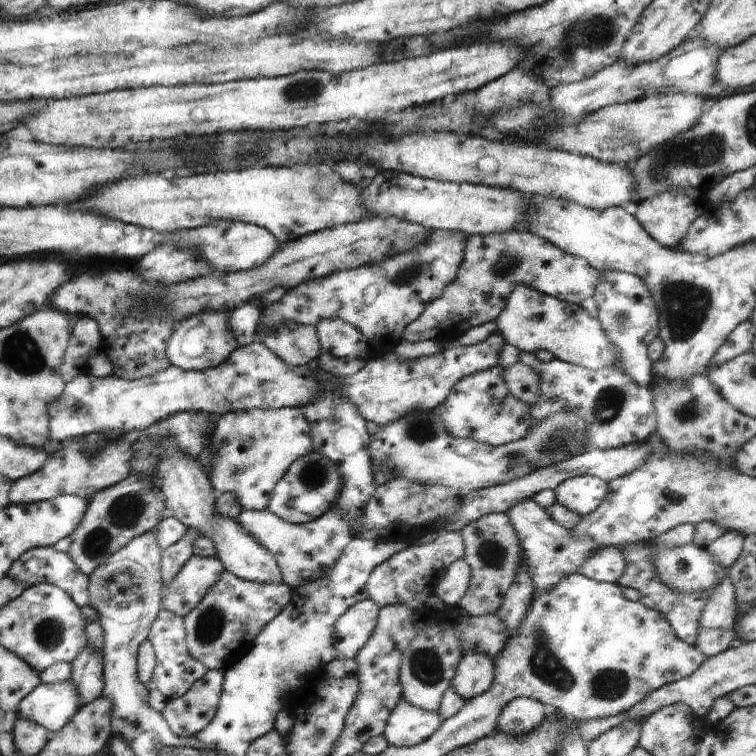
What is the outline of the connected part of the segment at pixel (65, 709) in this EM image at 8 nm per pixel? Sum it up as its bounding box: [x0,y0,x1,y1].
[17,681,80,733]

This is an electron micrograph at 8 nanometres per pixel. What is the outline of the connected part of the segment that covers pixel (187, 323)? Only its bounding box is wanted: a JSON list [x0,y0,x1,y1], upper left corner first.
[166,311,238,371]

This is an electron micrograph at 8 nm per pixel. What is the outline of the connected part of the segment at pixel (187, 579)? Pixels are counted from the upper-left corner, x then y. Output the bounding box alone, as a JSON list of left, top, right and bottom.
[161,555,225,617]

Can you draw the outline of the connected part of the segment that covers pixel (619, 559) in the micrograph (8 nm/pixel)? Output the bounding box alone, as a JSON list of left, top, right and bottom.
[579,546,625,584]

